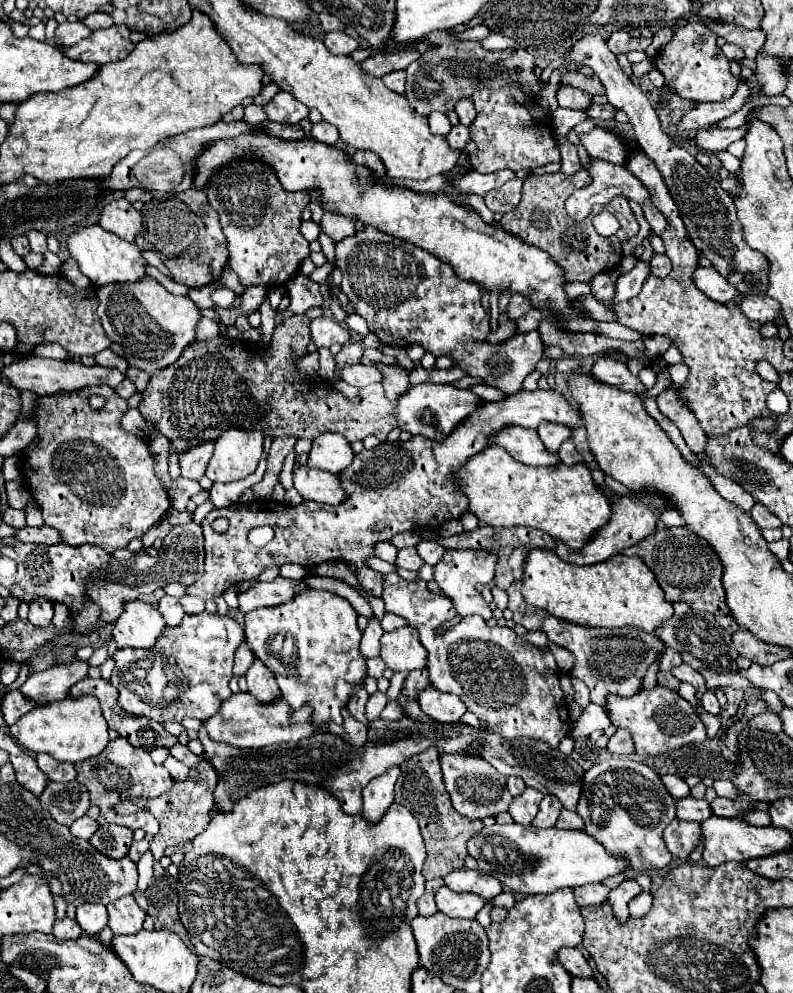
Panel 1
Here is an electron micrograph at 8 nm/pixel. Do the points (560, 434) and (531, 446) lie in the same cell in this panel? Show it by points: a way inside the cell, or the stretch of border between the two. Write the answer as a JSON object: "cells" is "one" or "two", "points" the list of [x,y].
{"cells":"two","points":[[537,429],[540,440],[542,441],[542,444],[544,444],[544,446],[546,447],[546,450],[549,451],[550,454],[558,453]]}

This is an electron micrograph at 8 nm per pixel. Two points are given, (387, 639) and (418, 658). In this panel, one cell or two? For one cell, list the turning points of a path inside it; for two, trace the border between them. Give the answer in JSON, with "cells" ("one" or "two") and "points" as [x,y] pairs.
{"cells":"one","points":[[388,638]]}

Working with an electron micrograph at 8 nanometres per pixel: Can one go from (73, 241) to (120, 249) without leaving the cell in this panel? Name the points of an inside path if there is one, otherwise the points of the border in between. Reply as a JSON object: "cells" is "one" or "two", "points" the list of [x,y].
{"cells":"one","points":[[78,243],[103,253]]}

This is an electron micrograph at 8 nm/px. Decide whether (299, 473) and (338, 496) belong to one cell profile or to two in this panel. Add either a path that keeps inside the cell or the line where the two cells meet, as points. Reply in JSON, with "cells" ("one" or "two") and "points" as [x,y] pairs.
{"cells":"one","points":[[308,484]]}

